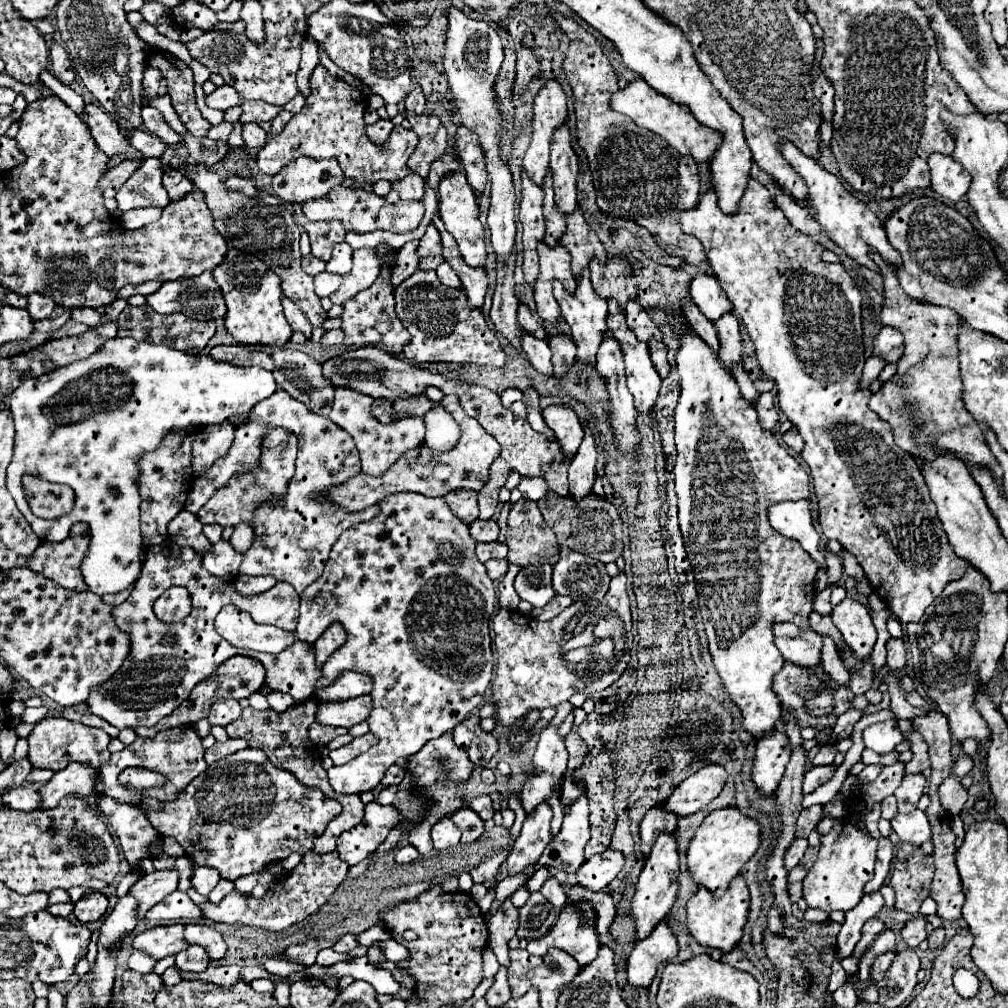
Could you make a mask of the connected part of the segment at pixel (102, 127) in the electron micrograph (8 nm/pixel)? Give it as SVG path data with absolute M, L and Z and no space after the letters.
M85 103L83 107L85 123L91 127L91 135L101 151L105 151L109 157L123 155L123 157L137 157L143 159L141 153L137 153L131 143L125 139L125 135L119 131L115 121L97 105Z

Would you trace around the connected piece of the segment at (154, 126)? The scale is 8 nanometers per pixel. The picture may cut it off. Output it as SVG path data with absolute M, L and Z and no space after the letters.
M145 105L143 111L141 111L141 115L143 115L143 125L145 125L145 129L147 129L151 135L159 137L159 139L161 139L163 143L167 143L167 145L179 143L179 135L165 123L163 115L161 115L157 109Z

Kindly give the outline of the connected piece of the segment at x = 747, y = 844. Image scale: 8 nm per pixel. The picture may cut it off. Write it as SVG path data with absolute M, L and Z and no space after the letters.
M737 807L711 811L687 847L687 871L699 887L705 887L715 897L721 897L727 891L731 879L737 877L741 867L755 855L759 843L759 823L755 819L745 817Z

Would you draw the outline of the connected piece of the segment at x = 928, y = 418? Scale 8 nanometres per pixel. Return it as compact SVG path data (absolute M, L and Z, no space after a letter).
M871 253L885 281L885 305L881 323L897 327L905 337L905 353L899 359L897 375L883 385L869 401L869 407L889 425L893 425L895 443L919 461L933 461L943 453L953 453L967 465L987 467L1001 481L1001 467L985 443L979 423L967 413L961 399L961 375L957 359L957 335L961 317L947 307L923 305L903 293L895 269L879 253Z

